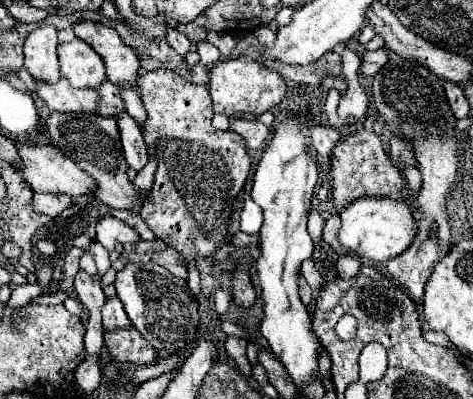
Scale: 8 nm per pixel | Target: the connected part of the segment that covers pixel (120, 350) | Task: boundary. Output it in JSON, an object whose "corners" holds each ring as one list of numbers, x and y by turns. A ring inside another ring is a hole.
{"corners":[[133,326,129,328,113,328,105,332,105,346,115,362,133,362,133,364,153,364,157,360,157,352]]}

